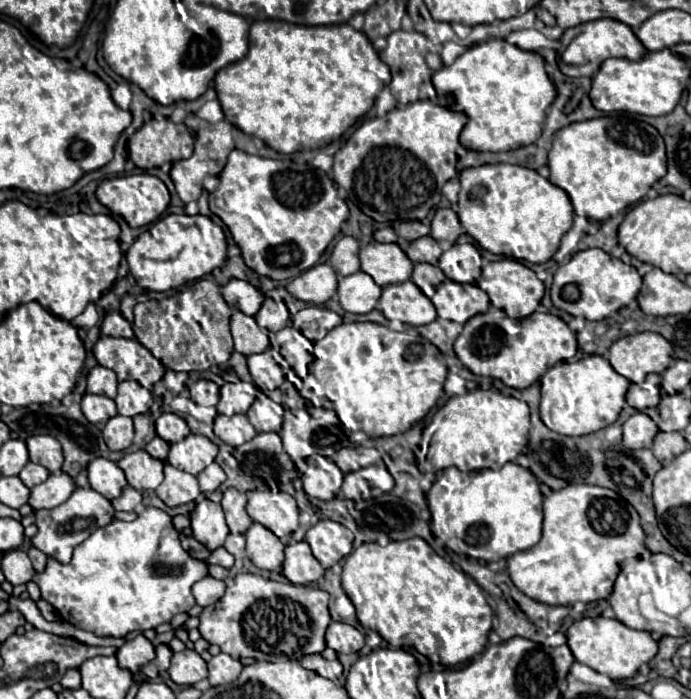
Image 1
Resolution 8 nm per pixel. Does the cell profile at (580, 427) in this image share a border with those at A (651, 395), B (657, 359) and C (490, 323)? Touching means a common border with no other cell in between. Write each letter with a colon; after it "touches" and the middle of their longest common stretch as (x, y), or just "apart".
A: touches (626, 393)
B: touches (616, 370)
C: touches (551, 366)

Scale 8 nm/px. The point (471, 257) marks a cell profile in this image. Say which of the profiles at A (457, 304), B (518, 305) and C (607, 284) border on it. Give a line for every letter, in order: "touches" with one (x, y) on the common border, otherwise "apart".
A: touches (459, 282)
B: touches (481, 272)
C: apart

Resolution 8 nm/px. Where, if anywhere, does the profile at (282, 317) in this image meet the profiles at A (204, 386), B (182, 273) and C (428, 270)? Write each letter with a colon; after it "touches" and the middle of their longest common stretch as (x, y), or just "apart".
A: apart
B: apart
C: apart

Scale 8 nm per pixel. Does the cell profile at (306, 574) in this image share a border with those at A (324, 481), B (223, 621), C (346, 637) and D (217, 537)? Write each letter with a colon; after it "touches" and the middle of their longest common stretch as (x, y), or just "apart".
A: apart
B: touches (299, 584)
C: apart
D: apart

